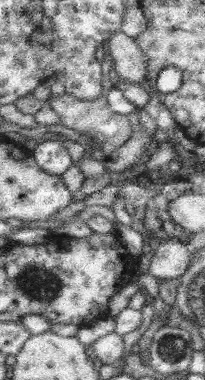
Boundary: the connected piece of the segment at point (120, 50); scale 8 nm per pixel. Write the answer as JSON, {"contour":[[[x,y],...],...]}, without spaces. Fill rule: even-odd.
{"contour":[[[117,30],[107,41],[106,47],[112,55],[113,66],[118,76],[137,85],[140,85],[141,80],[145,80],[147,62],[133,38]]]}

